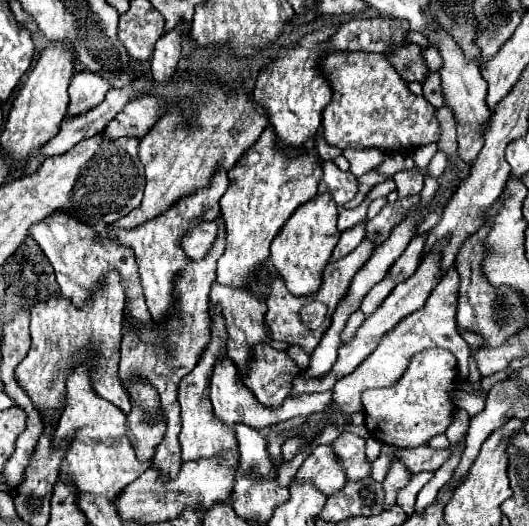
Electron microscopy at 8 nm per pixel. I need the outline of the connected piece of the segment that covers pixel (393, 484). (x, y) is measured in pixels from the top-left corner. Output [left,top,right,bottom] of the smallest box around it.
[383,461,413,509]

